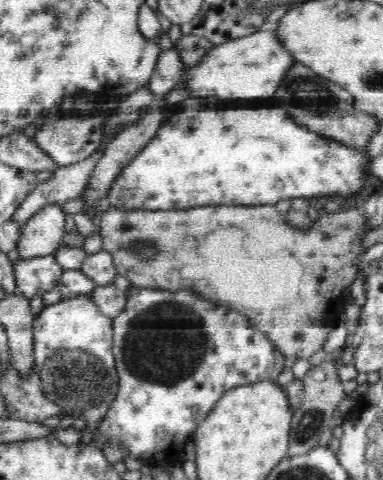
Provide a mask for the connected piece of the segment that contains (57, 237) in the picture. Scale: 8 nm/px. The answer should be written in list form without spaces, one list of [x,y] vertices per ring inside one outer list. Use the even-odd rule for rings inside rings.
[[[52,204],[36,212],[22,227],[17,249],[20,259],[55,255],[66,234],[66,212],[62,205]]]

